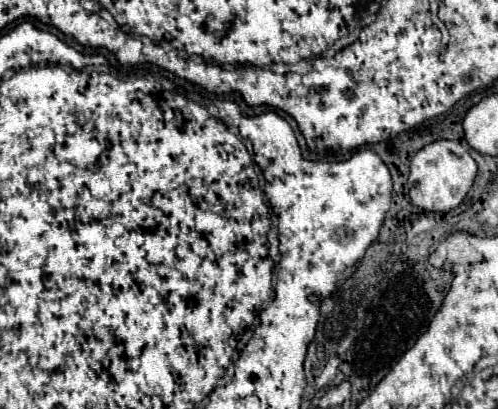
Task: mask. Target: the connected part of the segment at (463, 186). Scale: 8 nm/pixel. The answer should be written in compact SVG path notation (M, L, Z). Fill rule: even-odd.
M435 141L417 151L415 157L411 159L409 197L413 205L419 209L447 213L463 201L463 197L473 185L475 175L477 175L477 163L459 141Z

